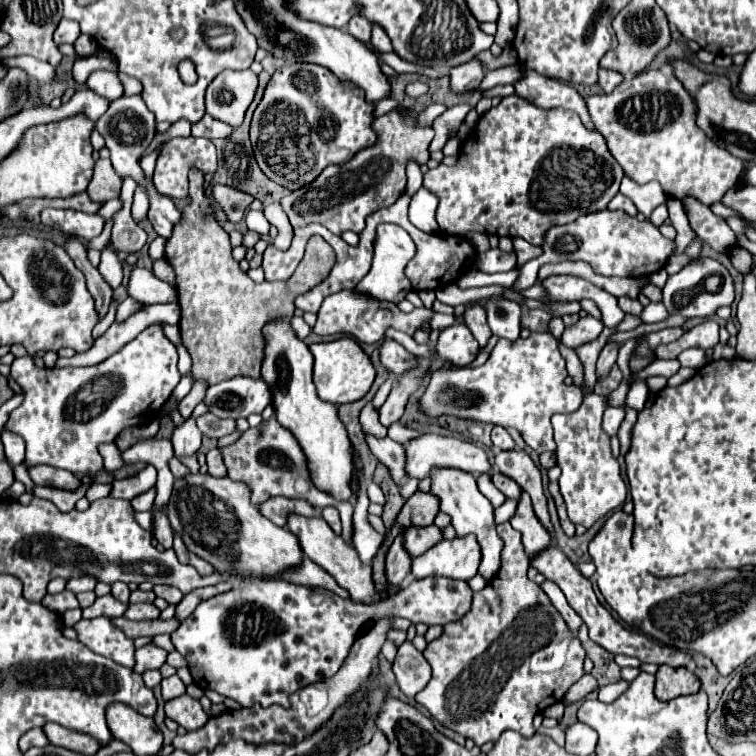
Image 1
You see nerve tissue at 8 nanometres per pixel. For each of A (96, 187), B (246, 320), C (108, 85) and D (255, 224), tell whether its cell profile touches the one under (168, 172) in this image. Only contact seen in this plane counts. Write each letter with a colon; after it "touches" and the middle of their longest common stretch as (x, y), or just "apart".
A: apart
B: touches (188, 178)
C: apart
D: apart

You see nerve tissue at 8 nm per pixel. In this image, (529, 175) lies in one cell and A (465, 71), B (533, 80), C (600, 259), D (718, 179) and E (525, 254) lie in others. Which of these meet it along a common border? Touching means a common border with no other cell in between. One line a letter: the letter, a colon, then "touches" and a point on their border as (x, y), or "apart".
A: apart
B: touches (554, 108)
C: touches (570, 222)
D: touches (610, 150)
E: touches (527, 241)

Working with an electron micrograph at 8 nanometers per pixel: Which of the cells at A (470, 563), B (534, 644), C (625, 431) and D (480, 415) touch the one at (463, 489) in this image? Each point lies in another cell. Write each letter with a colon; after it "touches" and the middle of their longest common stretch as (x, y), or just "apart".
A: touches (478, 545)
B: touches (500, 553)
C: apart
D: apart

